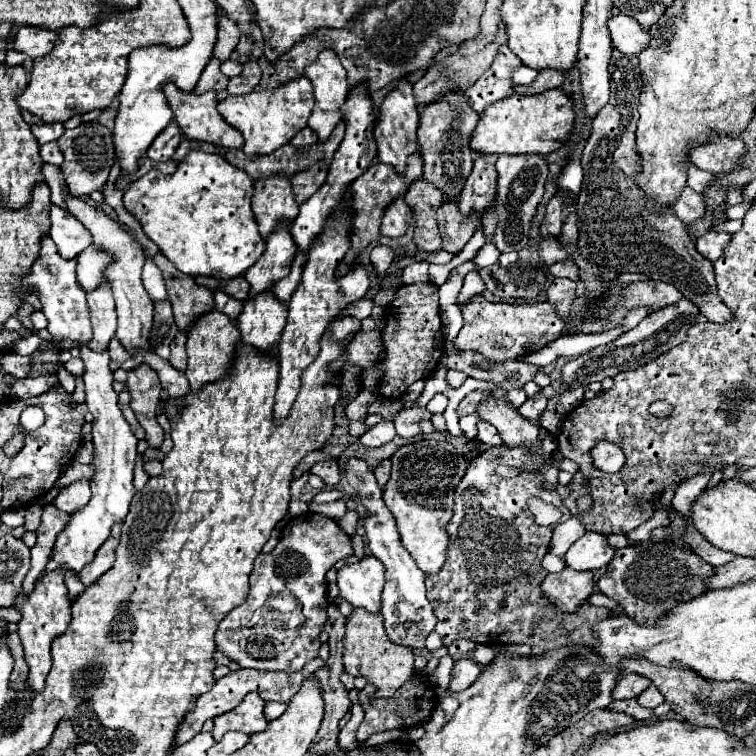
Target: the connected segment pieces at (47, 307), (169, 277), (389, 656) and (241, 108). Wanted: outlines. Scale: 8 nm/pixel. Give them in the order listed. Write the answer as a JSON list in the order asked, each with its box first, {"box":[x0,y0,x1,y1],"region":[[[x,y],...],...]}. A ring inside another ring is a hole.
[{"box":[26,237,92,339],"region":[[[50,237],[42,239],[42,255],[38,257],[38,263],[34,263],[32,273],[26,277],[26,283],[34,285],[40,293],[42,311],[48,317],[48,331],[54,337],[62,339],[90,339],[92,325],[90,325],[90,311],[86,305],[86,293],[78,287],[76,281],[76,261],[66,261],[58,255],[58,249],[54,247],[54,241]]]},{"box":[154,253,214,333],"region":[[[162,253],[154,255],[154,265],[164,273],[168,299],[174,309],[174,321],[180,331],[188,333],[198,315],[206,315],[214,309],[212,293],[206,287],[194,283],[194,277],[180,273]]]},{"box":[344,611,414,697],"region":[[[352,611],[346,623],[344,635],[344,671],[352,677],[364,677],[368,683],[376,687],[378,697],[392,697],[402,683],[412,675],[414,669],[414,653],[406,647],[392,645],[386,639],[382,613],[366,615],[366,611]]]},{"box":[218,77,314,155],"region":[[[302,77],[278,89],[266,89],[266,91],[256,89],[248,95],[226,97],[222,103],[218,103],[218,113],[228,125],[232,125],[242,133],[244,137],[242,151],[246,155],[270,155],[278,147],[290,143],[290,139],[308,125],[312,107],[314,107],[312,85],[308,83],[306,77]]]}]

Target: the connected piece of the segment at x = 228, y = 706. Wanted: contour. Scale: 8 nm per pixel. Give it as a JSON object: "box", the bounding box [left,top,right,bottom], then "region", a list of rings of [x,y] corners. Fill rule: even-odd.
{"box":[174,657,326,747],"region":[[[316,657],[316,659],[312,659],[312,661],[310,661],[302,671],[298,671],[298,673],[278,673],[278,671],[272,673],[272,671],[256,671],[256,669],[238,669],[238,671],[232,671],[230,675],[218,679],[216,685],[196,701],[194,713],[186,715],[186,719],[184,719],[182,725],[178,727],[178,735],[176,735],[174,747],[190,741],[196,733],[200,733],[204,721],[208,721],[208,719],[212,719],[212,717],[218,717],[218,715],[224,715],[224,713],[232,711],[234,707],[238,707],[240,701],[242,701],[250,691],[258,691],[258,695],[260,695],[264,701],[282,701],[282,703],[288,703],[288,701],[296,695],[296,691],[300,689],[304,677],[308,679],[310,675],[314,675],[314,671],[318,671],[318,669],[322,669],[322,667],[326,667],[326,663]]]}

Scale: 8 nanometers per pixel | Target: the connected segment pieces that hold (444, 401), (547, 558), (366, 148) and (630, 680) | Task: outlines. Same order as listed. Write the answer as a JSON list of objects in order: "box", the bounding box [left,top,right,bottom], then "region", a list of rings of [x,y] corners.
[{"box":[426,394,448,414],"region":[[[436,394],[427,404],[426,409],[435,414],[443,413],[448,405],[448,399],[443,394]]]},{"box":[542,553,564,573],"region":[[[546,553],[544,555],[544,561],[542,561],[542,567],[548,571],[548,573],[560,573],[564,569],[564,559],[552,555],[552,553]]]},{"box":[274,91,376,303],"region":[[[350,91],[346,103],[342,105],[342,115],[346,119],[346,137],[340,143],[338,151],[334,153],[334,159],[332,159],[332,165],[330,165],[330,171],[328,171],[328,179],[326,179],[326,183],[306,203],[300,205],[300,213],[298,213],[296,221],[290,227],[290,235],[292,235],[296,247],[298,247],[298,253],[294,255],[290,275],[286,279],[280,279],[274,285],[274,295],[282,303],[288,303],[290,297],[292,297],[292,293],[294,293],[294,289],[300,285],[300,281],[302,281],[302,269],[306,265],[306,253],[310,251],[314,239],[324,231],[326,219],[340,205],[338,199],[344,197],[344,193],[350,187],[350,183],[354,183],[370,167],[372,159],[376,157],[376,143],[374,143],[374,137],[372,137],[376,113],[374,113],[374,107],[372,107],[372,99],[366,95],[366,91]]]},{"box":[612,673,650,699],"region":[[[638,673],[622,675],[620,681],[616,683],[616,687],[612,689],[612,699],[634,699],[634,697],[638,697],[648,685],[650,685],[650,679],[638,675]]]}]

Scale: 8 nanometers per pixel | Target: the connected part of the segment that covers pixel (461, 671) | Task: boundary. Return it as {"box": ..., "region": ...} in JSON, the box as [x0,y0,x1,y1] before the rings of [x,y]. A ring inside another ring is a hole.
{"box":[450,657,482,691],"region":[[[462,657],[454,663],[450,691],[464,691],[468,689],[482,673],[482,667],[472,657]]]}

